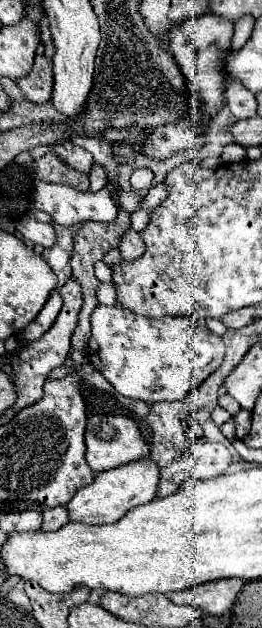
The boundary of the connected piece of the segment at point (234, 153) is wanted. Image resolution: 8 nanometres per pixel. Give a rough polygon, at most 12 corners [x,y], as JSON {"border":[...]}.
{"border":[[235,143],[222,154],[224,164],[243,162],[246,149]]}

